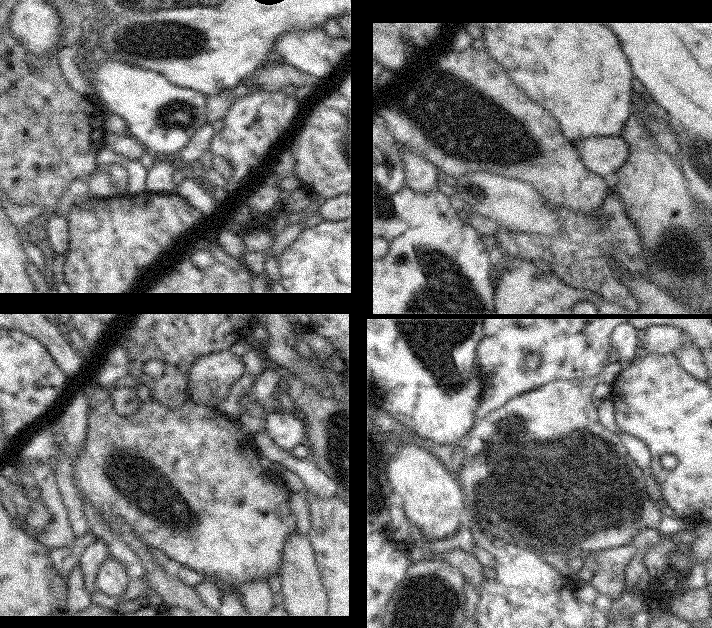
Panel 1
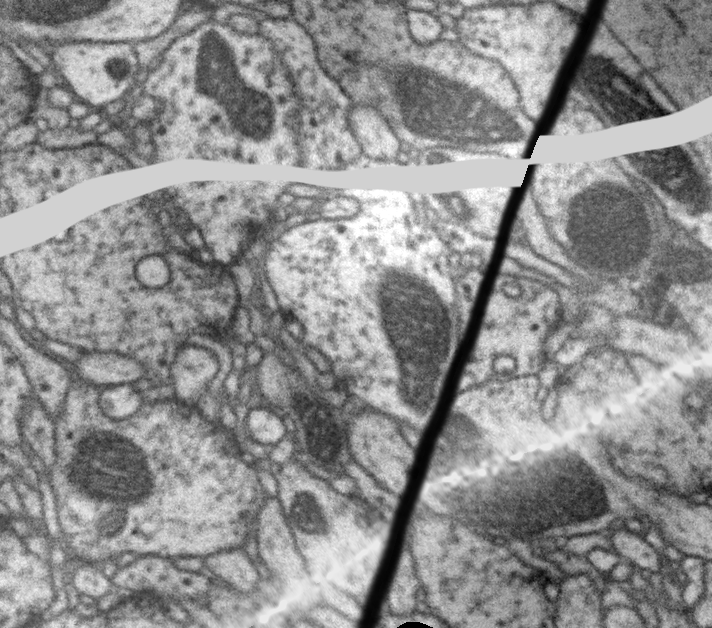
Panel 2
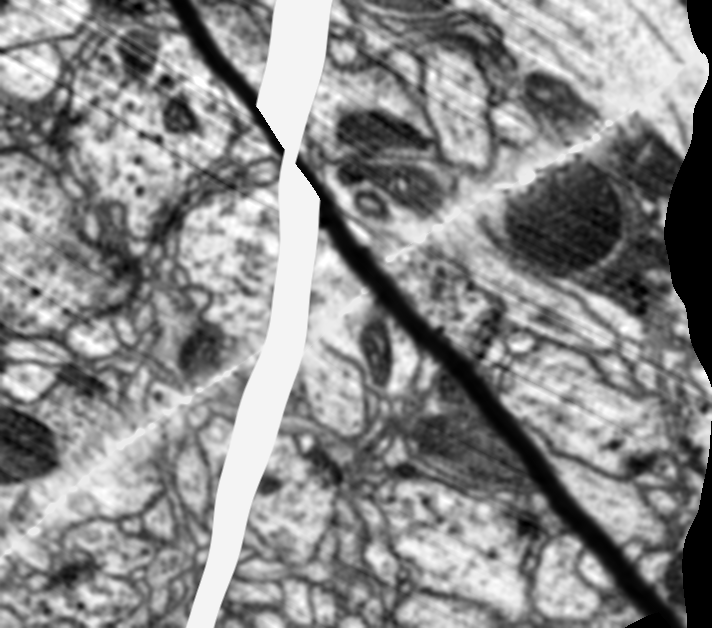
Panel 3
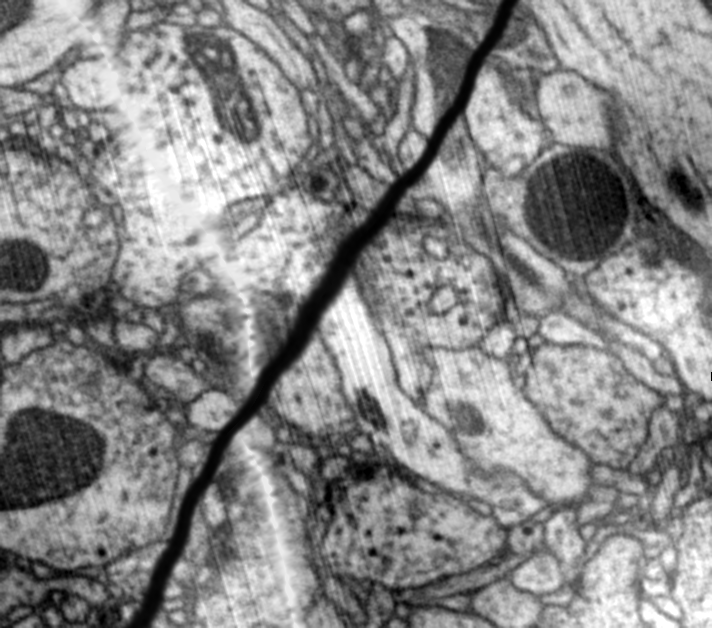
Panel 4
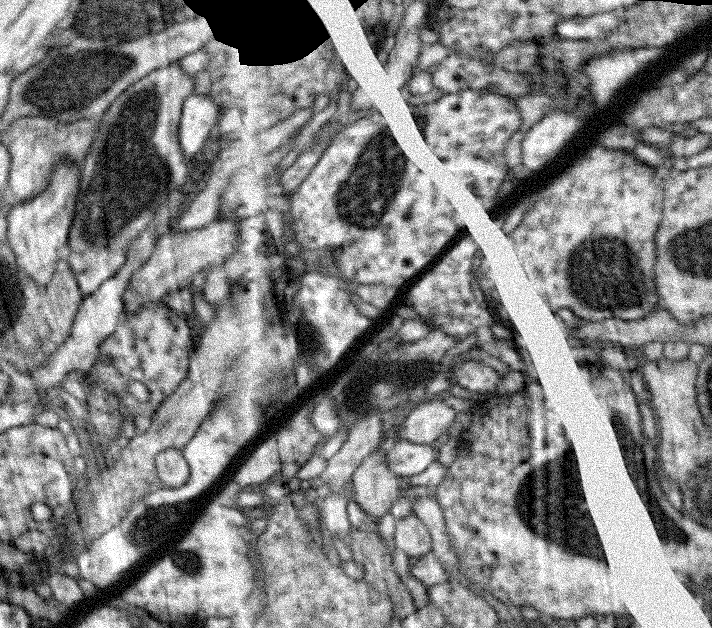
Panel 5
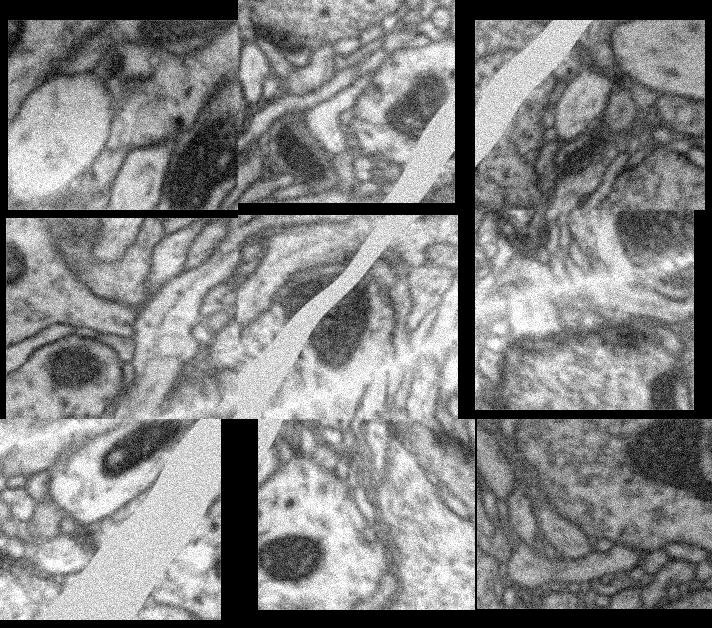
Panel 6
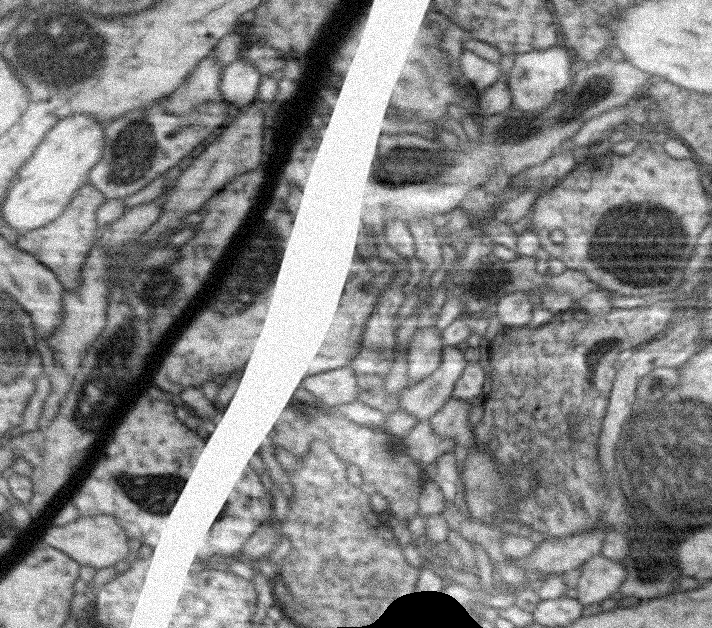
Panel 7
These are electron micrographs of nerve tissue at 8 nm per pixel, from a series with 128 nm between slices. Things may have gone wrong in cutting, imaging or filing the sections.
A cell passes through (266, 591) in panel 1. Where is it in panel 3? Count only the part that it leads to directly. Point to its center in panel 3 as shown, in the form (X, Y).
(159, 523)

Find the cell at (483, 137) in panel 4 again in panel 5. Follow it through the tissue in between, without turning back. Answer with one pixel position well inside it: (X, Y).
(36, 229)

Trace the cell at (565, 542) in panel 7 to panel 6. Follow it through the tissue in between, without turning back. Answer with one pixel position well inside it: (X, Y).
(523, 568)

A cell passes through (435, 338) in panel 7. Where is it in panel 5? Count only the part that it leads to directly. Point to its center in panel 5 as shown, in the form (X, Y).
(374, 488)

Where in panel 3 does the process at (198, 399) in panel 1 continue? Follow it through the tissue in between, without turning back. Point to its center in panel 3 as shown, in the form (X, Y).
(96, 338)

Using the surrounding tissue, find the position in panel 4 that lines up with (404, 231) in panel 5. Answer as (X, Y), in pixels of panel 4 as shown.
(202, 147)

